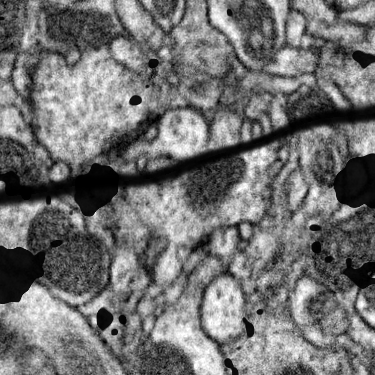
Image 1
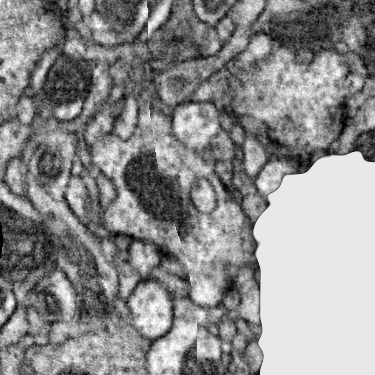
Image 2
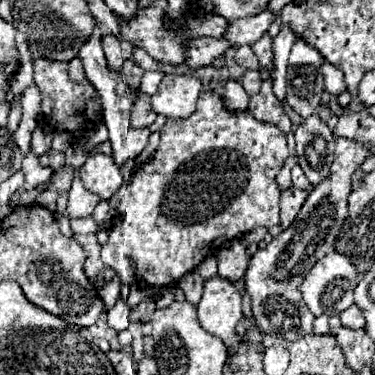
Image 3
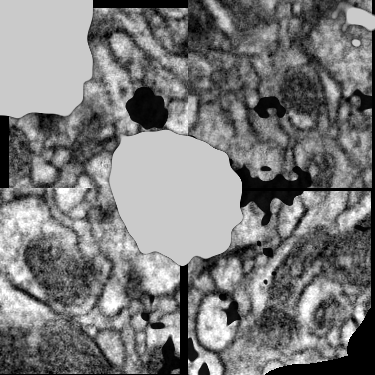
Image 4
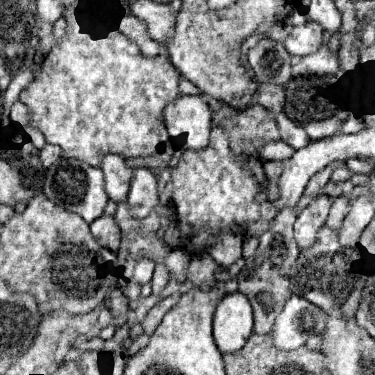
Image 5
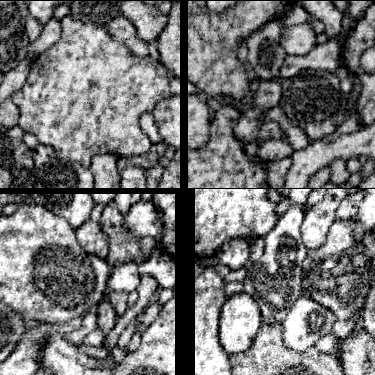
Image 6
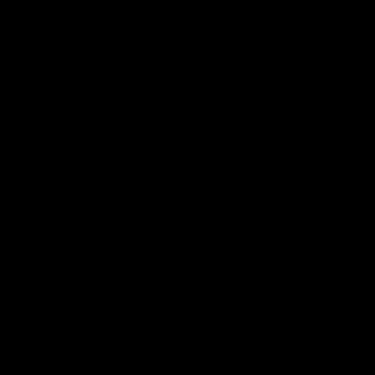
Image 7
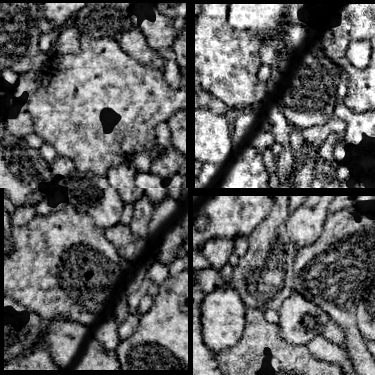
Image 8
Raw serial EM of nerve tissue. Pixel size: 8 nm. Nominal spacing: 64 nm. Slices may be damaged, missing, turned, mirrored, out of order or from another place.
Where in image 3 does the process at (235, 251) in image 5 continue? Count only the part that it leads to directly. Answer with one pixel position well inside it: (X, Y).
(233, 260)

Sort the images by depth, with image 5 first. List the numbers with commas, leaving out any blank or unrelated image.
5, 6, 8, 1, 2, 4, 3

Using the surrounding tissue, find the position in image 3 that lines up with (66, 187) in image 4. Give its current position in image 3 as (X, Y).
(60, 191)

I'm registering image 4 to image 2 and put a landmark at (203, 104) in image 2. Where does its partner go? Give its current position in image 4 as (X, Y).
(179, 102)

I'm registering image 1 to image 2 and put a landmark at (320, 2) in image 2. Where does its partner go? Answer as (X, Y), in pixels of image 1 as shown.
(57, 3)

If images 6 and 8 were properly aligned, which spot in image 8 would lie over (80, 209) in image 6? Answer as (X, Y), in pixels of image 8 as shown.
(112, 211)

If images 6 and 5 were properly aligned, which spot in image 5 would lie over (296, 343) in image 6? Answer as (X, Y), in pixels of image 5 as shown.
(289, 342)

